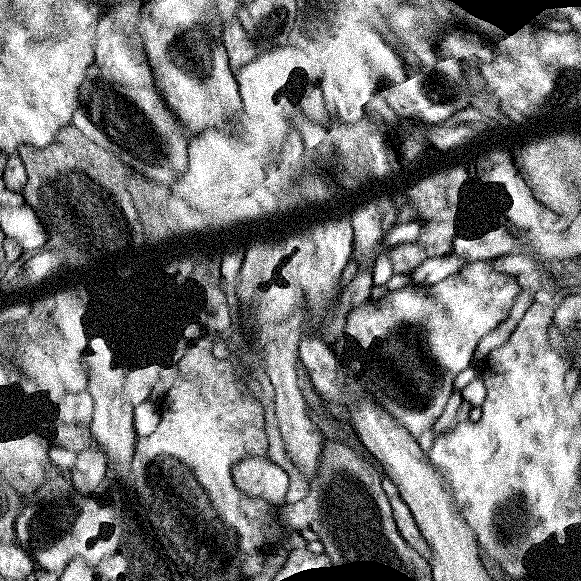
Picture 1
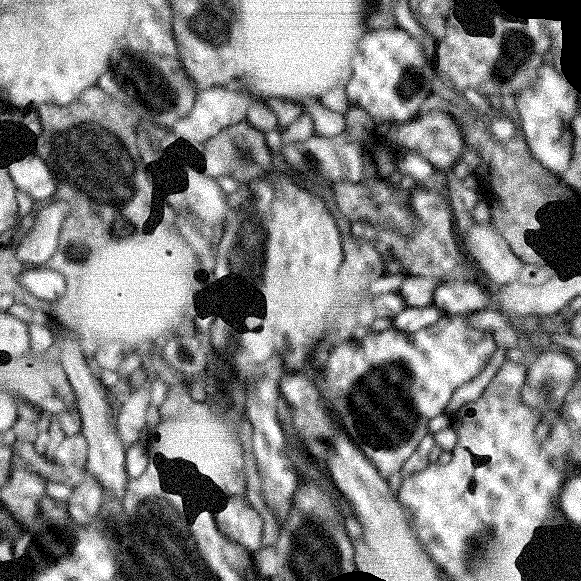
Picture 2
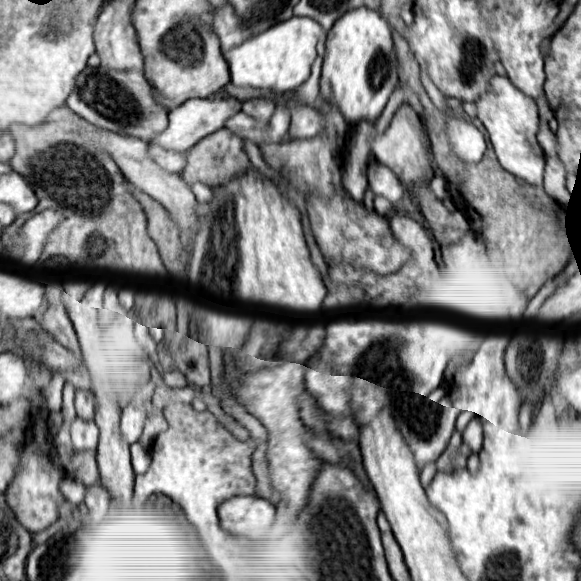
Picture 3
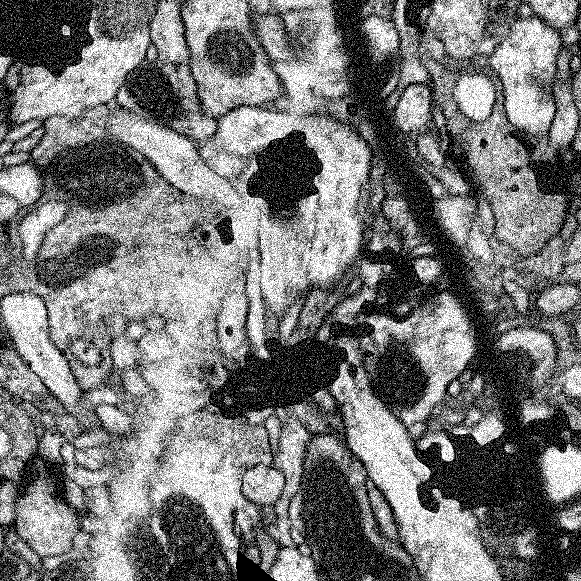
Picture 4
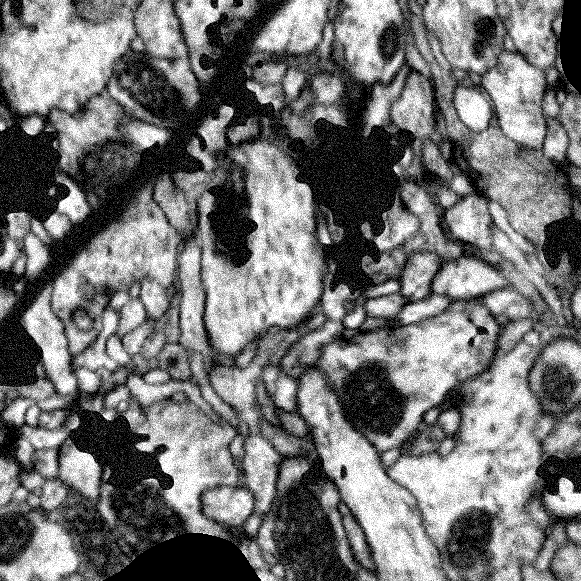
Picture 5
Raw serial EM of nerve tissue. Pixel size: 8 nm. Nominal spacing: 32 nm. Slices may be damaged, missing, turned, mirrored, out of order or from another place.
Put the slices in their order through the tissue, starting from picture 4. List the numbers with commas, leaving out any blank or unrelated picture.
4, 5, 3, 1, 2

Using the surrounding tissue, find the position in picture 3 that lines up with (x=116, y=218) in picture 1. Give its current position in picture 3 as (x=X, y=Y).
(x=98, y=174)

